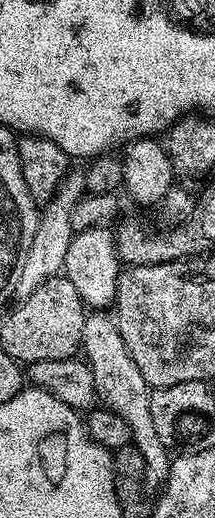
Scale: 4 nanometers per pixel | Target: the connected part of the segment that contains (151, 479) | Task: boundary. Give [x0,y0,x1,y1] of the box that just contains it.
[81,311,171,491]

